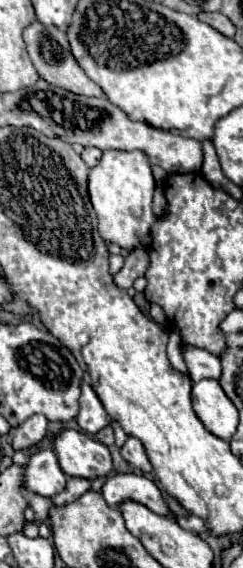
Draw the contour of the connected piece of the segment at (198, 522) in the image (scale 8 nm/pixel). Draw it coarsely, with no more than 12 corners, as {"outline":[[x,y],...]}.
{"outline":[[174,517],[184,529],[202,533],[206,519],[202,517]]}

